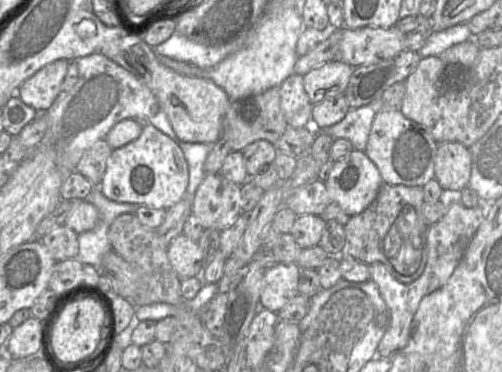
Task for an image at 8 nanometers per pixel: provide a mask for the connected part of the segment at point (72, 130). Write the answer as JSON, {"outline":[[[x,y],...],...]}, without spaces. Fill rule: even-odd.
{"outline":[[[100,52],[76,60],[79,77],[69,92],[61,92],[48,109],[48,129],[40,144],[54,144],[57,150],[57,164],[64,175],[74,172],[86,150],[97,141],[105,139],[109,131],[124,119],[147,118],[182,149],[189,168],[189,182],[185,197],[192,203],[196,190],[206,176],[205,160],[213,144],[189,143],[175,134],[166,113],[161,108],[152,91],[128,70],[118,65]]]}

